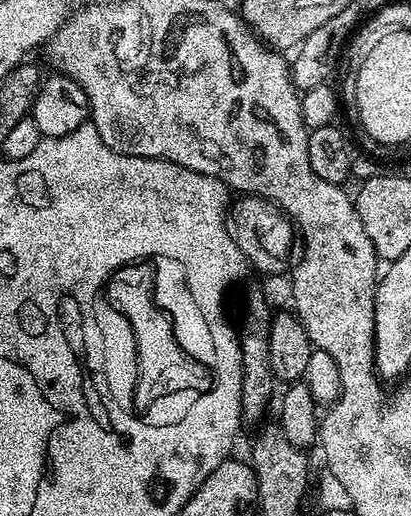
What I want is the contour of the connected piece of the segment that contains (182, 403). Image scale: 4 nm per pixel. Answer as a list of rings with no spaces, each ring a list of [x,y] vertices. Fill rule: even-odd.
[[[145,258],[136,263],[126,263],[109,276],[107,284],[108,299],[120,308],[137,339],[137,388],[135,407],[143,425],[163,429],[164,427],[177,427],[186,422],[195,409],[195,401],[209,396],[218,385],[219,355],[216,353],[214,324],[208,321],[201,323],[177,323],[169,311],[185,311],[191,307],[188,294],[177,295],[169,291],[164,285],[165,277],[162,274],[164,264]]]

